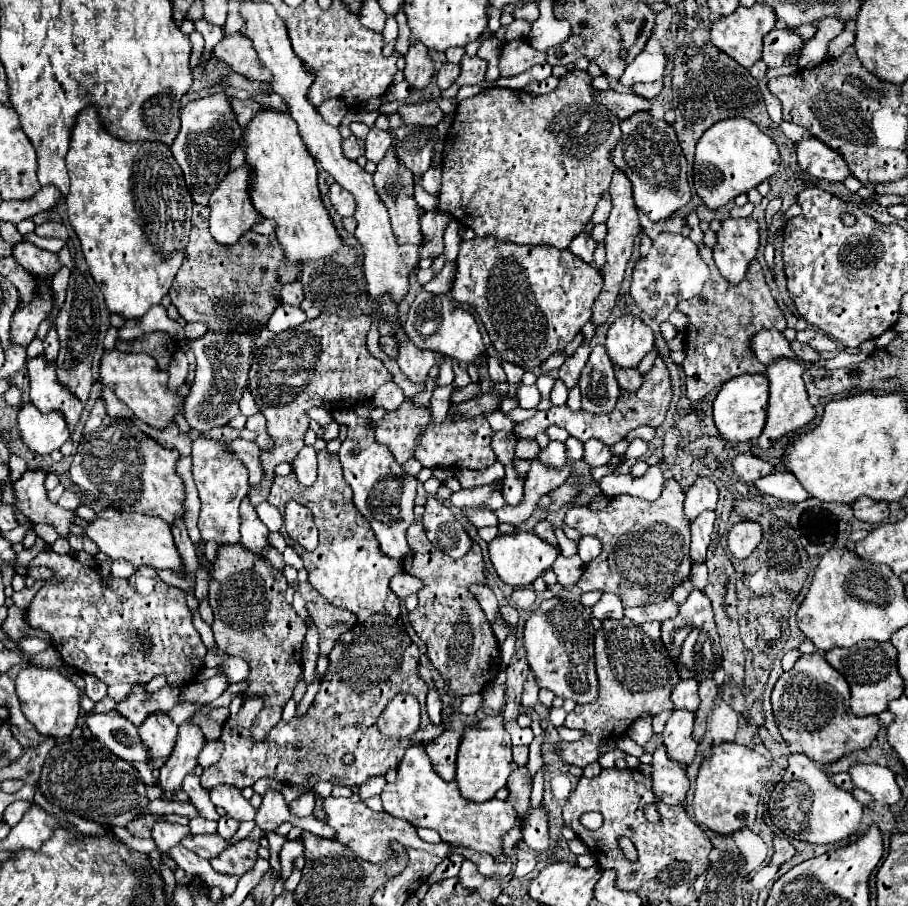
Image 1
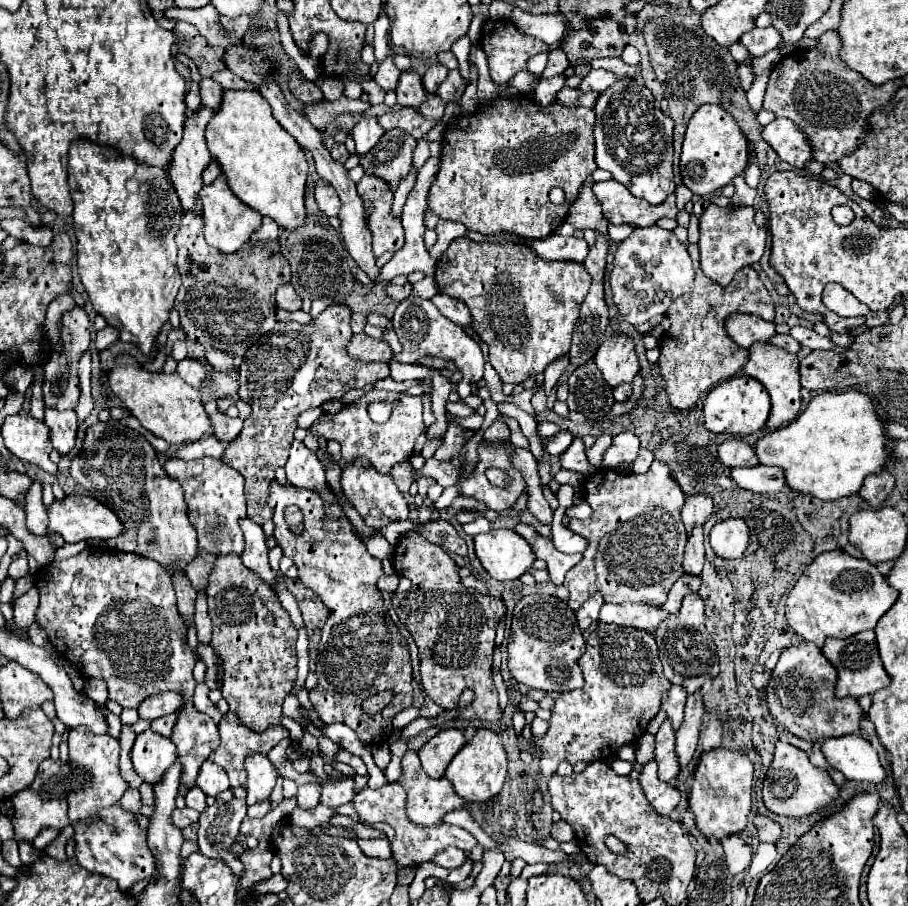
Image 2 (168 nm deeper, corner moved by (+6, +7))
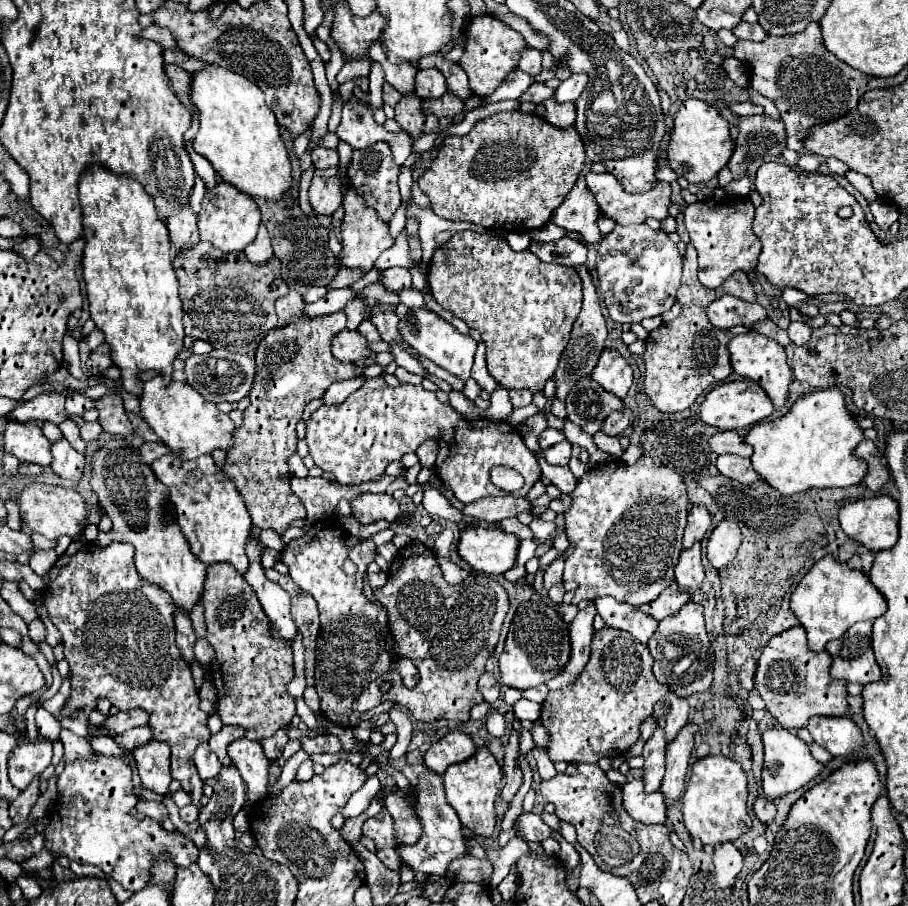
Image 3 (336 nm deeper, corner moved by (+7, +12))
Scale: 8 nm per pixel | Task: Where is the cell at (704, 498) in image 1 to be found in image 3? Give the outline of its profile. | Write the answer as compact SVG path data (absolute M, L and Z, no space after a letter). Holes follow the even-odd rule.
M692 505L692 509L688 511L688 525L684 529L684 541L682 541L682 549L692 547L696 541L702 541L706 531L710 529L710 511L706 509L706 505Z

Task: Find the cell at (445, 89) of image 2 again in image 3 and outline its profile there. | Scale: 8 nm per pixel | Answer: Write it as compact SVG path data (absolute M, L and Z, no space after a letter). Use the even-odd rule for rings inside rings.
M446 91L444 97L440 97L436 101L424 101L422 107L424 107L424 115L434 113L438 117L460 117L462 109L464 109L464 103L460 101L460 97Z

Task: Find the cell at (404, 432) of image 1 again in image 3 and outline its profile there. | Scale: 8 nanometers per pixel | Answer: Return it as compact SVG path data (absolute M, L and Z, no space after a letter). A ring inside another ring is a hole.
M374 377L342 405L322 405L306 421L306 443L314 463L322 471L334 473L336 481L342 485L360 485L382 477L388 463L398 461L404 453L414 453L428 437L434 437L440 447L436 473L462 503L508 495L494 487L488 477L494 465L506 465L524 477L526 483L520 489L520 497L526 497L540 477L540 465L534 453L524 445L524 439L512 425L492 423L488 419L466 421L450 403L440 403L436 393L426 391L422 385L404 383L400 387L390 387L382 377Z

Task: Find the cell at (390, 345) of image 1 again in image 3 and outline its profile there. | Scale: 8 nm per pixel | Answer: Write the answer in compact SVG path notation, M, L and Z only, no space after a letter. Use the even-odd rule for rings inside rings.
M344 329L332 339L332 355L344 363L354 363L358 359L374 357L376 353L368 349L368 341L358 331Z

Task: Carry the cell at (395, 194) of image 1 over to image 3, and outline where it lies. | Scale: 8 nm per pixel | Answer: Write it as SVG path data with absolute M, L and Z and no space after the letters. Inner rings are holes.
M348 189L348 193L344 195L344 221L342 221L342 253L338 255L338 263L344 267L362 267L364 271L370 271L374 261L378 259L378 255L394 245L394 239L388 231L388 225L384 225L384 221L380 221L378 213L374 209L368 209L364 205L364 201L360 201L360 197L356 197L354 189Z

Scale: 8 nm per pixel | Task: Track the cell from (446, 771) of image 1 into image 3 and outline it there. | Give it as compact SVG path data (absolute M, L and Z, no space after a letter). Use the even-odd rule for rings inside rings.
M454 731L442 737L438 743L434 743L426 755L424 755L424 765L432 769L434 773L442 775L450 765L460 763L468 757L472 757L476 751L476 745L472 743L470 735Z

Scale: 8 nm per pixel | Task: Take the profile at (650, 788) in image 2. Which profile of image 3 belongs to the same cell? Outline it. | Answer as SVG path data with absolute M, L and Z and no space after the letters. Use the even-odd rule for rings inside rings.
M642 777L628 781L622 787L622 803L628 815L640 823L666 823L666 801L660 791L646 793Z

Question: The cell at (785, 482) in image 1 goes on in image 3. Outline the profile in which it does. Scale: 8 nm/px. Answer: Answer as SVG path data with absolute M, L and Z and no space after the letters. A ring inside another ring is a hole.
M720 455L716 459L716 467L724 477L730 477L740 483L752 483L760 479L760 475L756 475L752 469L750 459L744 459L738 455Z

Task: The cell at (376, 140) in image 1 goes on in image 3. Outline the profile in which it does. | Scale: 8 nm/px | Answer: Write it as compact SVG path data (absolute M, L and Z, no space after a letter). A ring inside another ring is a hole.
M352 99L344 101L342 105L342 119L336 133L352 149L364 149L376 141L388 141L388 137L394 137L394 133L386 131L380 123L374 121L370 109L352 105Z

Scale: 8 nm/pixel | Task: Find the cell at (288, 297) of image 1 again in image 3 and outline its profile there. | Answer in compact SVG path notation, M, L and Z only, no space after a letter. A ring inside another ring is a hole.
M290 291L288 295L276 299L276 315L278 315L278 319L282 319L280 321L282 325L286 325L286 321L290 317L298 317L302 313L302 309L304 309L304 299L298 291Z

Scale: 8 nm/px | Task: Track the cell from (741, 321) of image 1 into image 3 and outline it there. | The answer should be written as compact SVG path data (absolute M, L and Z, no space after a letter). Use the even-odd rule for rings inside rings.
M688 243L684 255L682 285L676 295L678 303L682 305L682 313L674 321L662 323L646 339L644 391L656 409L664 413L684 411L692 407L702 391L720 385L720 381L724 381L732 373L728 341L738 335L738 327L736 333L716 329L706 315L708 305L722 295L733 295L749 303L756 301L756 291L748 279L748 273L732 273L732 277L728 277L728 281L724 281L720 289L704 287L696 277L696 249L692 247L692 243Z

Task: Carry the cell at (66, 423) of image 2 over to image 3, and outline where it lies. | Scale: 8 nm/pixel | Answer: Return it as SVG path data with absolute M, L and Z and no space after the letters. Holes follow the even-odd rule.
M66 437L58 439L52 443L52 469L58 473L62 479L74 479L78 481L82 477L82 467L84 467L84 455L78 453Z

